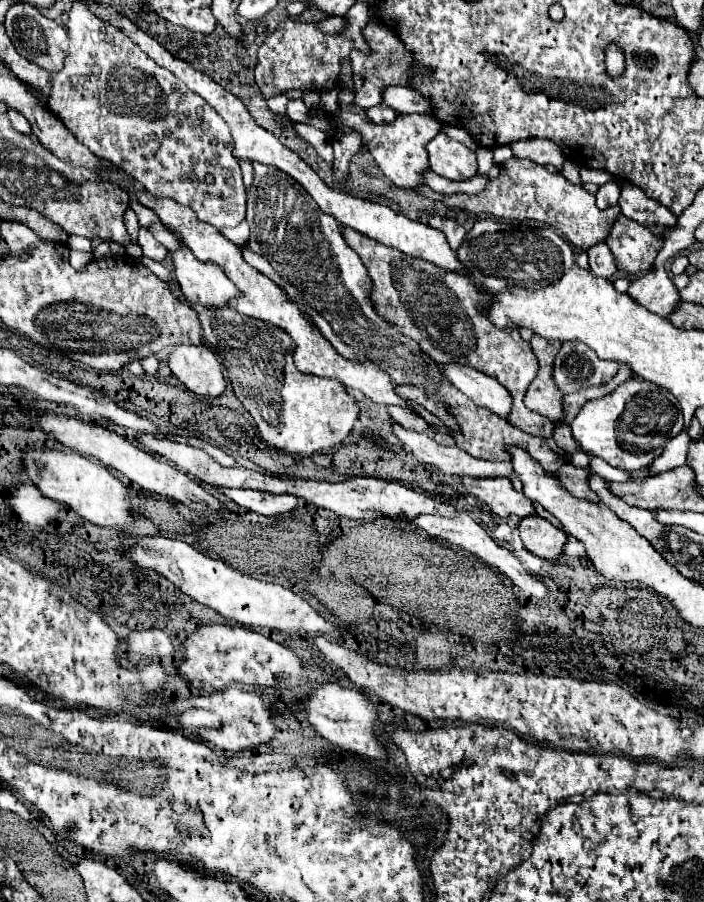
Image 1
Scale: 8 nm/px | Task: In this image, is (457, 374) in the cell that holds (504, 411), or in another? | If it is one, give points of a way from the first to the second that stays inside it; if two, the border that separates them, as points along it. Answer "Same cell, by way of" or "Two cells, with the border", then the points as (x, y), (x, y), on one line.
Same cell, by way of (482, 390)

